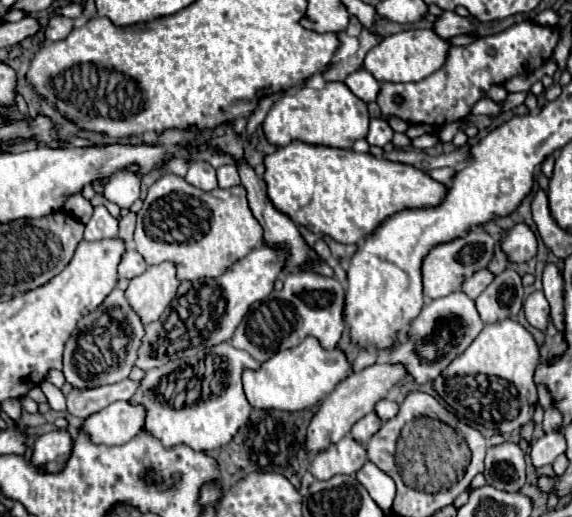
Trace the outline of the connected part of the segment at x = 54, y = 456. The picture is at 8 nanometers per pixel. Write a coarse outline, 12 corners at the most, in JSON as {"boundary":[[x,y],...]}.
{"boundary":[[68,430],[42,434],[32,464],[40,472],[60,472],[72,452]]}

